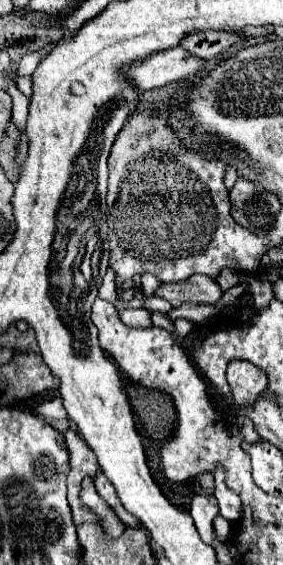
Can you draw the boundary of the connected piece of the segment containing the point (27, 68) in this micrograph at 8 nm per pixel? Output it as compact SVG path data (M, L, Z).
M48 44L46 48L42 48L42 50L38 50L38 52L30 52L30 54L26 54L26 56L22 58L22 62L18 64L18 76L32 74L32 72L36 70L36 66L40 64L40 60L42 60L54 46L56 46L56 44Z

